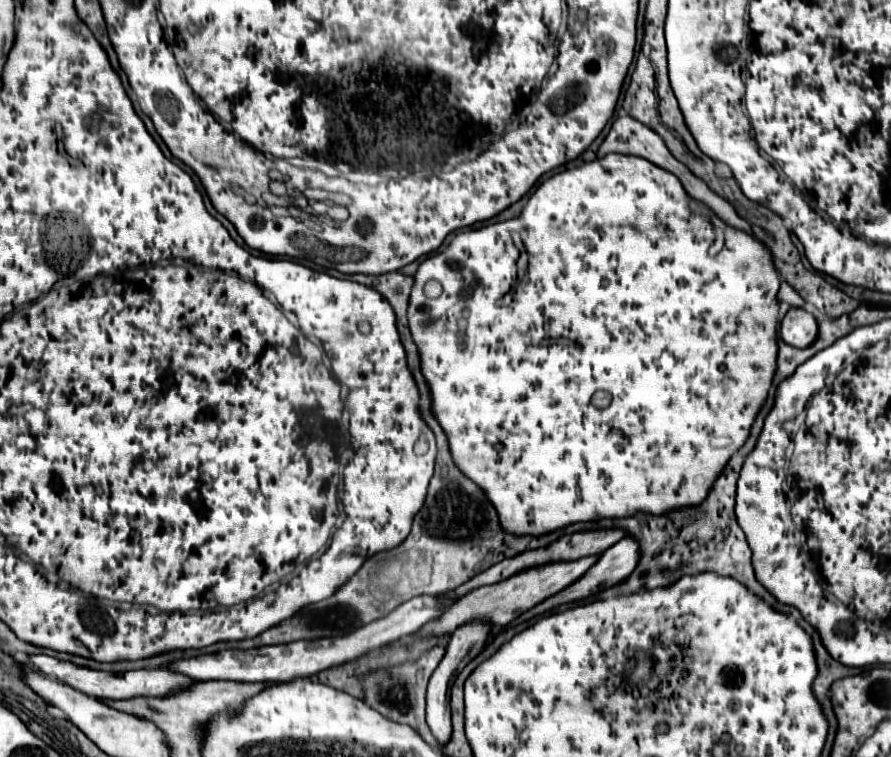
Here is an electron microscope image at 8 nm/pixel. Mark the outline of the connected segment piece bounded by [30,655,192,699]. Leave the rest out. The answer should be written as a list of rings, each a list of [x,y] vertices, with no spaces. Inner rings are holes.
[[[30,655],[30,663],[36,665],[44,675],[54,675],[58,681],[86,693],[92,697],[102,697],[102,699],[130,699],[130,697],[142,697],[142,695],[168,695],[176,691],[178,687],[190,685],[192,679],[166,671],[166,669],[138,669],[138,671],[124,671],[124,673],[106,673],[106,671],[96,671],[90,667],[80,667],[70,661],[62,661],[56,657],[48,655]]]

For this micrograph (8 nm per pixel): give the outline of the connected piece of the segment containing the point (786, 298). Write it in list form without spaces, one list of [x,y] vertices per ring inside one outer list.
[[[782,281],[782,285],[780,285],[778,301],[788,303],[790,307],[804,307],[806,305],[806,303],[802,303],[802,297],[794,291],[794,287],[790,287],[790,283],[786,283],[786,281]]]

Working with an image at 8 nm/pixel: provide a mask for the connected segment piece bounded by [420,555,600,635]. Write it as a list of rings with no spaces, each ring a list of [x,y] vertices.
[[[590,555],[590,557],[580,557],[574,561],[556,561],[556,563],[544,563],[538,567],[530,567],[524,569],[500,583],[494,585],[484,585],[478,587],[474,591],[470,591],[468,595],[464,595],[462,599],[458,599],[440,619],[430,621],[424,629],[420,629],[422,635],[442,635],[442,633],[452,633],[456,627],[460,627],[466,621],[474,621],[474,619],[490,619],[494,625],[506,627],[512,621],[516,621],[522,613],[534,609],[538,603],[542,603],[544,599],[560,593],[564,587],[568,587],[570,583],[578,581],[596,561],[600,555]]]

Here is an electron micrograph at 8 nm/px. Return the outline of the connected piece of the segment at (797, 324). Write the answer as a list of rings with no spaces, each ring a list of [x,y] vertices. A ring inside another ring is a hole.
[[[790,309],[780,323],[780,339],[796,349],[806,349],[818,335],[818,323],[814,315],[804,309]]]

